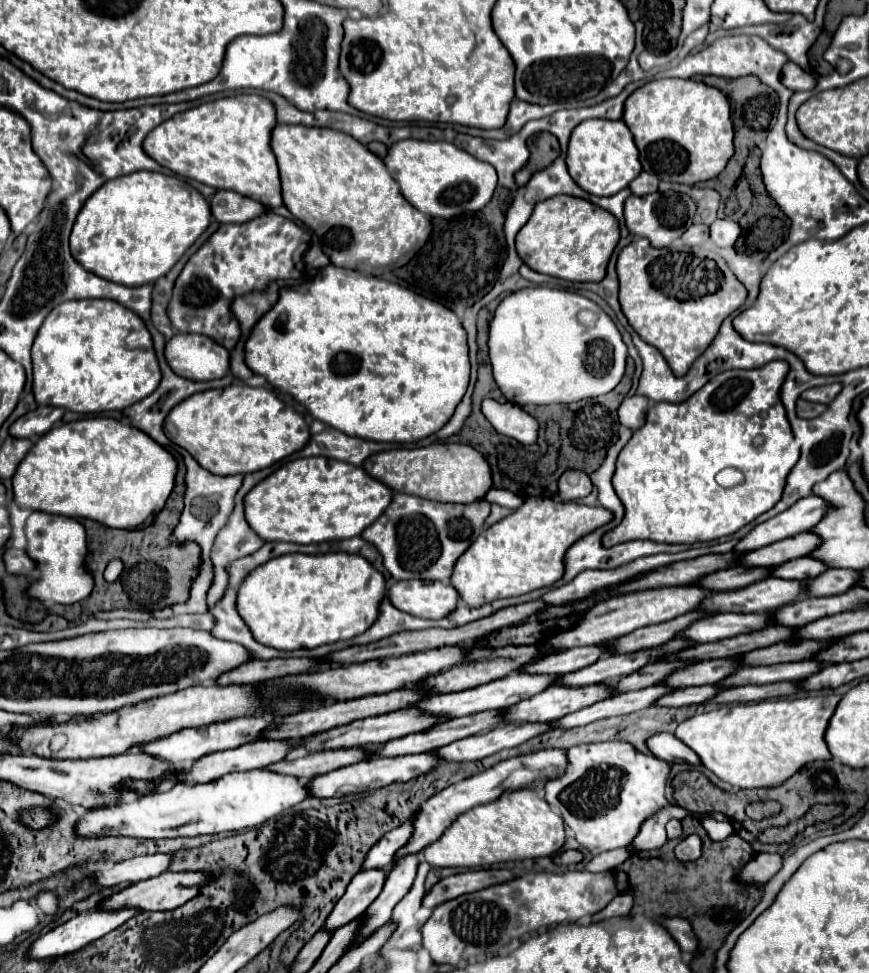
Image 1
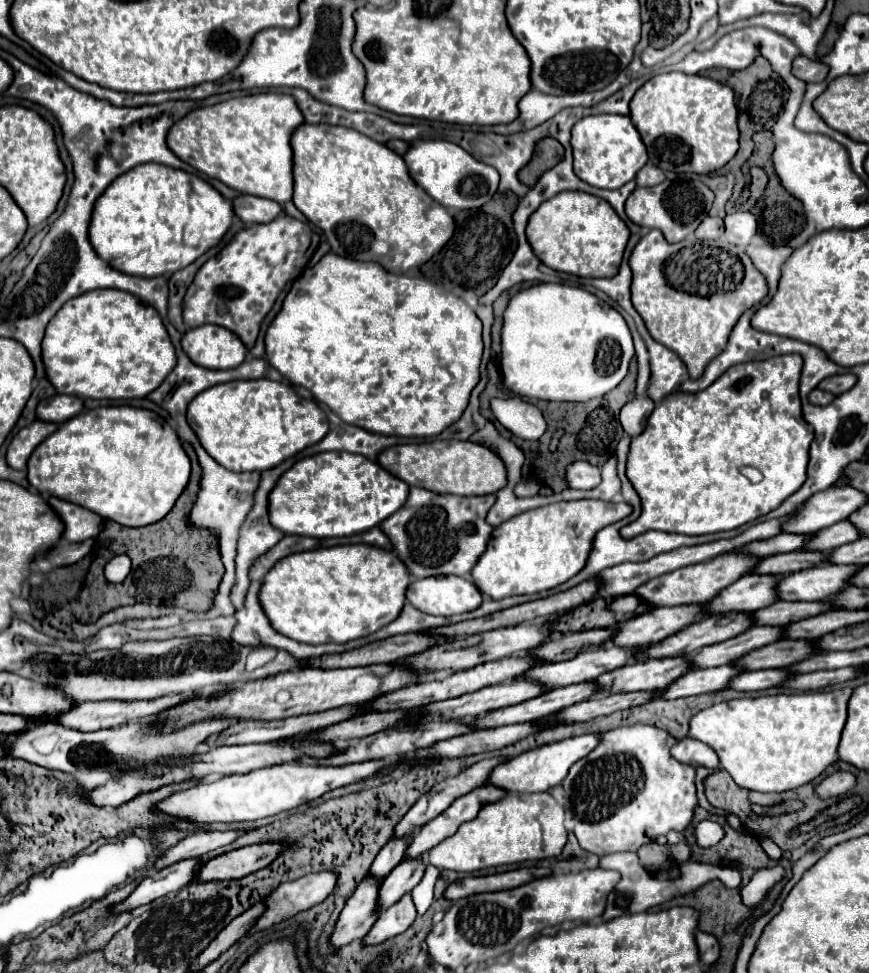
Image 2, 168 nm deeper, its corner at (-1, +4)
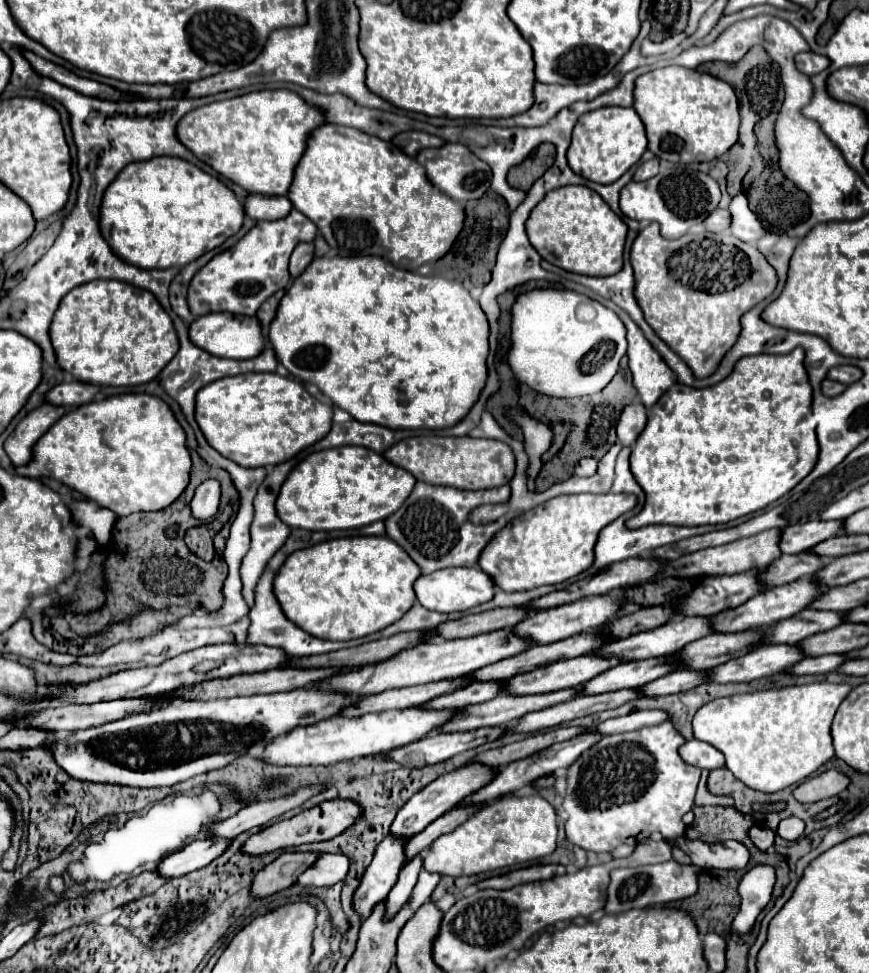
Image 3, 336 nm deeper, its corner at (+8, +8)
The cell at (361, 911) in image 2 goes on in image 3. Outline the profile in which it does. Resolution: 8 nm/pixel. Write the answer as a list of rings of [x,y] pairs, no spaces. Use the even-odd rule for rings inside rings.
[[[387,835],[379,843],[375,857],[371,865],[367,867],[361,879],[361,885],[355,891],[355,899],[353,899],[353,905],[363,919],[371,915],[371,907],[383,901],[393,889],[393,885],[397,883],[399,871],[403,869],[403,847],[405,845],[407,845],[407,839],[395,837],[395,835]]]

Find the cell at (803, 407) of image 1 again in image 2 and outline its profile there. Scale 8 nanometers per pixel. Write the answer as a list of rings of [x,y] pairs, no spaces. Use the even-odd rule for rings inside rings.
[[[814,389],[814,391],[808,395],[808,401],[810,401],[812,405],[828,405],[828,403],[832,403],[832,399],[834,399],[832,393],[826,393],[826,391],[820,391],[820,389]]]

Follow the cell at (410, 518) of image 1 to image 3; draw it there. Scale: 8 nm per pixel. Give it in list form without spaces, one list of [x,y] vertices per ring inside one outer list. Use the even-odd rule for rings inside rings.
[[[417,481],[413,493],[399,507],[399,511],[385,519],[387,535],[409,553],[409,557],[421,567],[423,575],[445,567],[477,567],[483,547],[497,531],[503,529],[503,525],[507,525],[507,517],[501,517],[487,525],[475,525],[469,521],[469,513],[485,503],[507,503],[509,497],[509,485],[497,489],[468,491]]]

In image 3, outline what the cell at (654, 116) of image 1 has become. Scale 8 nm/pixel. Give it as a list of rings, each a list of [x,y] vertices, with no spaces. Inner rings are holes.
[[[663,67],[635,81],[635,111],[647,129],[649,151],[675,163],[701,163],[721,157],[737,143],[739,101],[733,87],[687,67]]]

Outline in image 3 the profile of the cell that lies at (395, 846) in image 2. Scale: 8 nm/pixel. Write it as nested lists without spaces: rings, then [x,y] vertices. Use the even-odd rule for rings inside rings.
[[[459,767],[455,771],[451,771],[449,775],[441,775],[435,781],[431,781],[427,787],[423,787],[421,791],[417,791],[407,803],[405,807],[399,809],[393,825],[391,825],[391,833],[393,835],[417,835],[419,831],[423,831],[431,821],[435,821],[437,817],[441,817],[443,813],[451,811],[455,807],[455,803],[459,803],[459,799],[465,799],[467,795],[471,795],[471,791],[477,791],[479,787],[485,787],[485,783],[489,783],[491,779],[495,779],[499,771],[487,771],[487,767]]]

